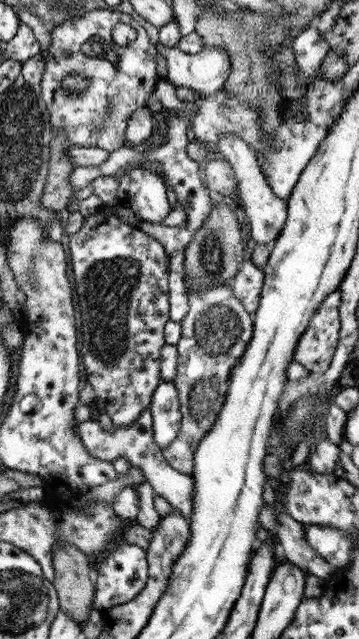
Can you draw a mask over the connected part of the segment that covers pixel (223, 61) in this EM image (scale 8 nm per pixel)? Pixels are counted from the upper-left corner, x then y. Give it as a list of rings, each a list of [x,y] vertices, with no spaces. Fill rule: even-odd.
[[[160,40],[154,45],[157,52],[166,59],[167,80],[178,86],[178,89],[184,90],[187,96],[213,96],[223,89],[223,84],[228,80],[231,58],[228,56],[227,50],[223,48],[205,46],[201,54],[189,55],[182,52],[177,46],[167,47],[163,45]]]

